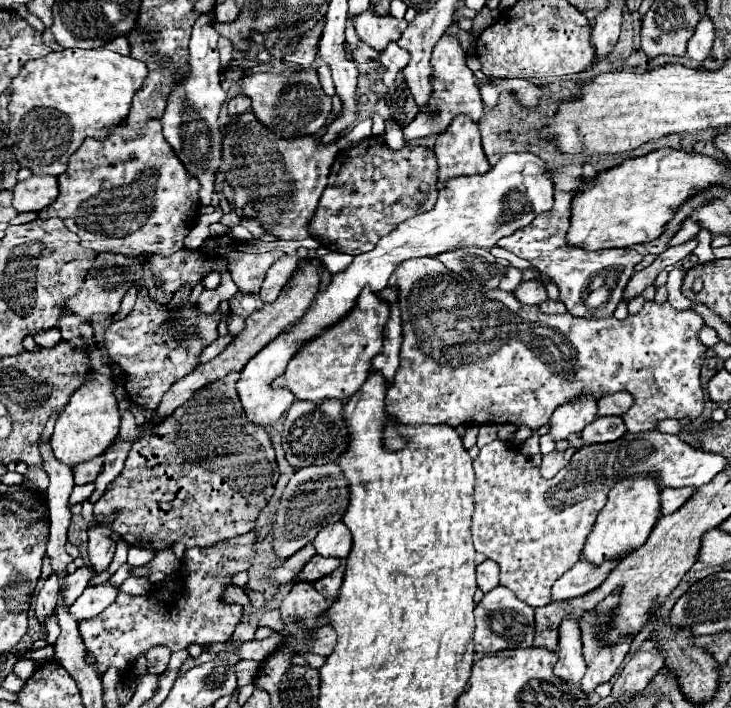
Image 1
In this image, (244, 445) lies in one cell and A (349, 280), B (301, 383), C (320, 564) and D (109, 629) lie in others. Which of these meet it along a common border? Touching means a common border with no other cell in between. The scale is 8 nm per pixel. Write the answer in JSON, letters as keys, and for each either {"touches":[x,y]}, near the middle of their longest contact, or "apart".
{"A":{"touches":[243,407]},"B":"apart","C":"apart","D":{"touches":[221,540]}}

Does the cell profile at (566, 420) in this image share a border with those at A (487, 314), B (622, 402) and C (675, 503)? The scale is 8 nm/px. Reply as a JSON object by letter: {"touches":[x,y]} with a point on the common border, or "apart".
{"A":{"touches":[571,399]},"B":{"touches":[596,407]},"C":"apart"}

